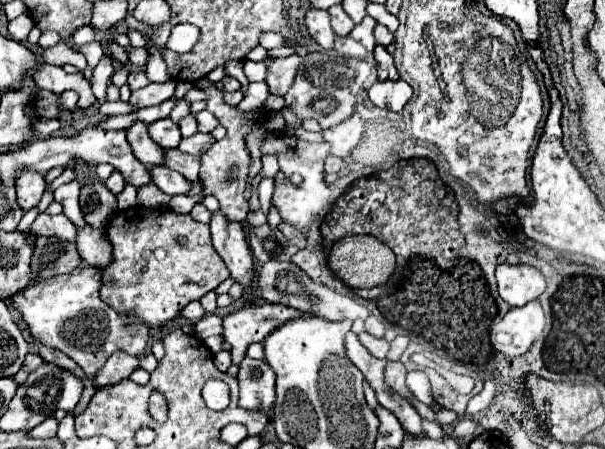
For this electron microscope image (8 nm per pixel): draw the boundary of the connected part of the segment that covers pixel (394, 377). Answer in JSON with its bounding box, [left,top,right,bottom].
[386,360,410,398]

